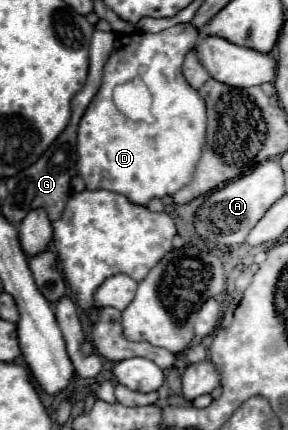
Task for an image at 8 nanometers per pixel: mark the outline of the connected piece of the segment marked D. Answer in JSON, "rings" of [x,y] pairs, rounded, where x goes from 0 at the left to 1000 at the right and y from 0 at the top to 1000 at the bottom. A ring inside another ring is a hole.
{"rings":[[[611,56],[597,65],[576,65],[542,79],[486,79],[486,121],[472,102],[431,107],[417,102],[375,135],[361,153],[361,181],[340,219],[306,242],[278,293],[271,293],[271,405],[285,409],[306,442],[382,442],[403,451],[424,451],[451,460],[451,470],[514,479],[528,460],[569,460],[618,447],[632,433],[660,428],[660,414],[674,405],[674,386],[688,381],[688,367],[701,358],[701,330],[715,321],[715,237],[701,237],[701,223],[688,209],[674,209],[646,181],[632,177],[632,144],[653,116],[667,116],[688,93],[694,74],[674,70],[660,56]],[[486,153],[507,153],[507,200],[528,219],[528,247],[535,247],[535,288],[500,284],[458,284],[444,279],[389,233],[389,209],[403,195],[431,195],[458,186],[458,177],[479,172]]]}

